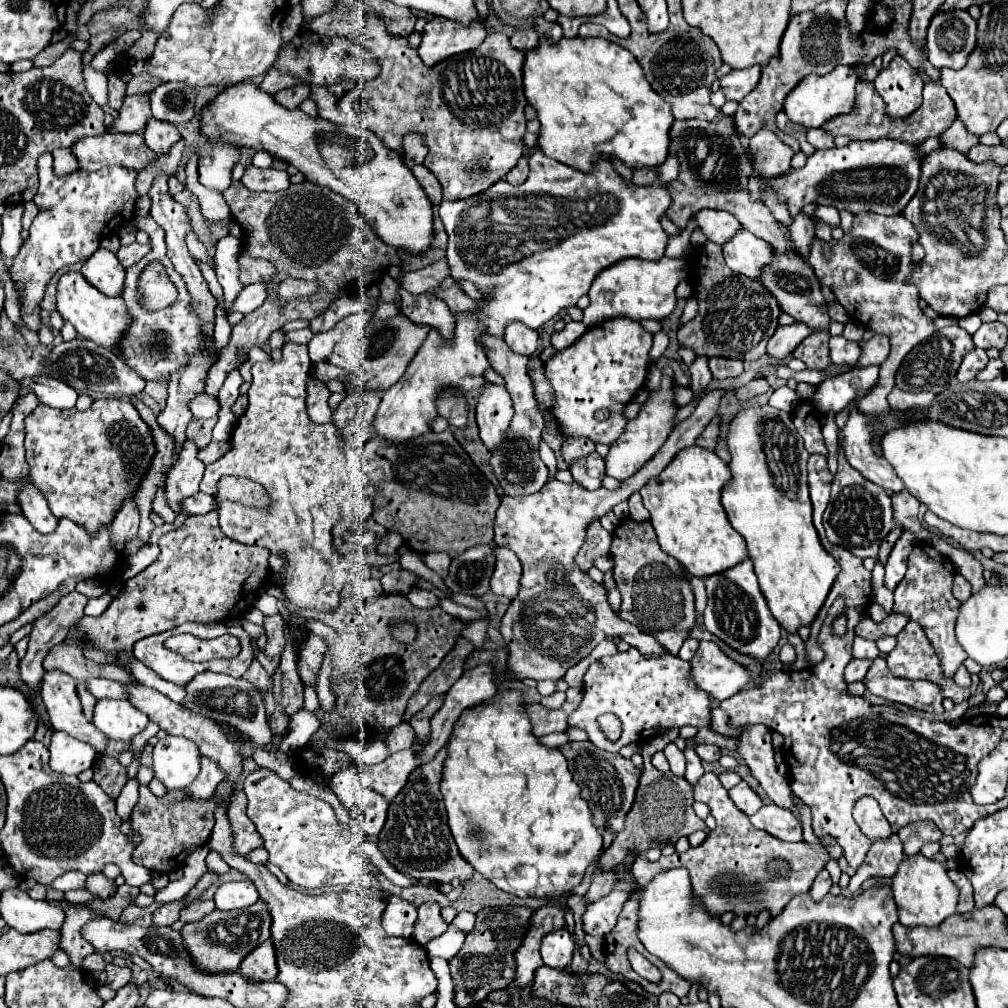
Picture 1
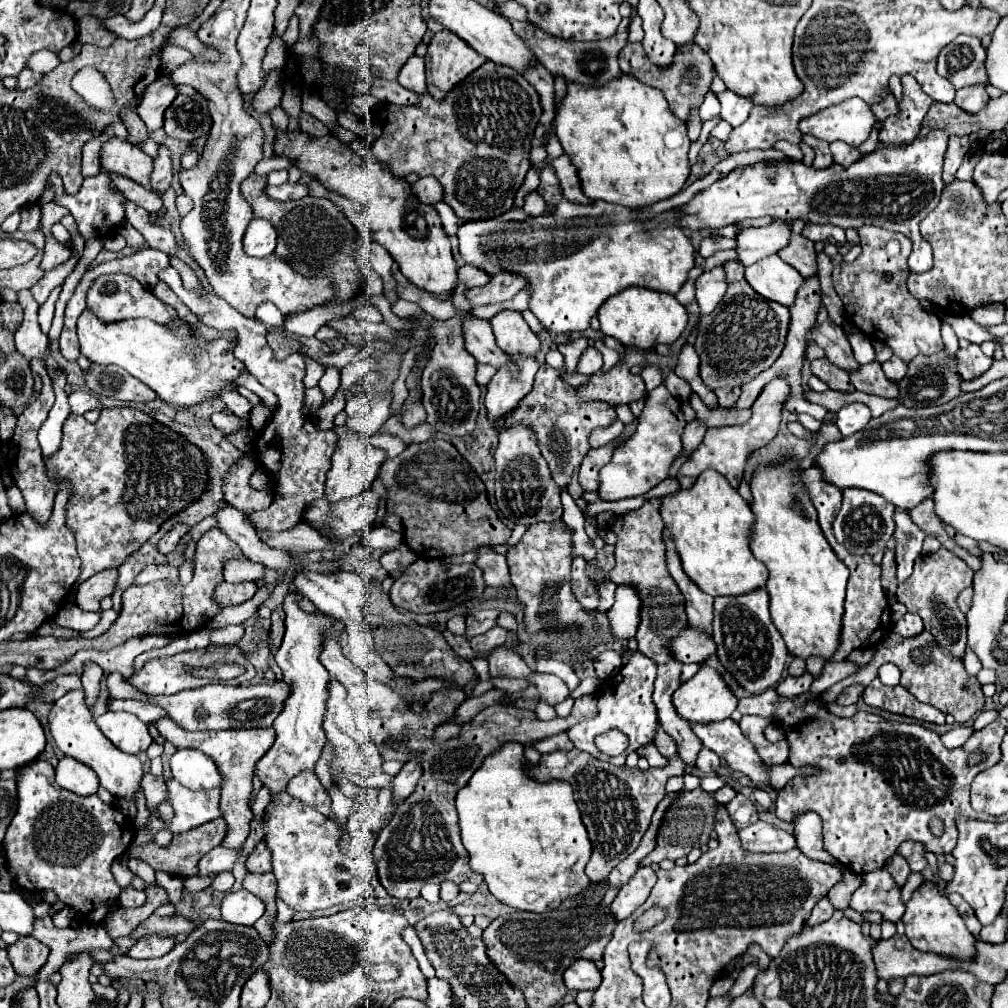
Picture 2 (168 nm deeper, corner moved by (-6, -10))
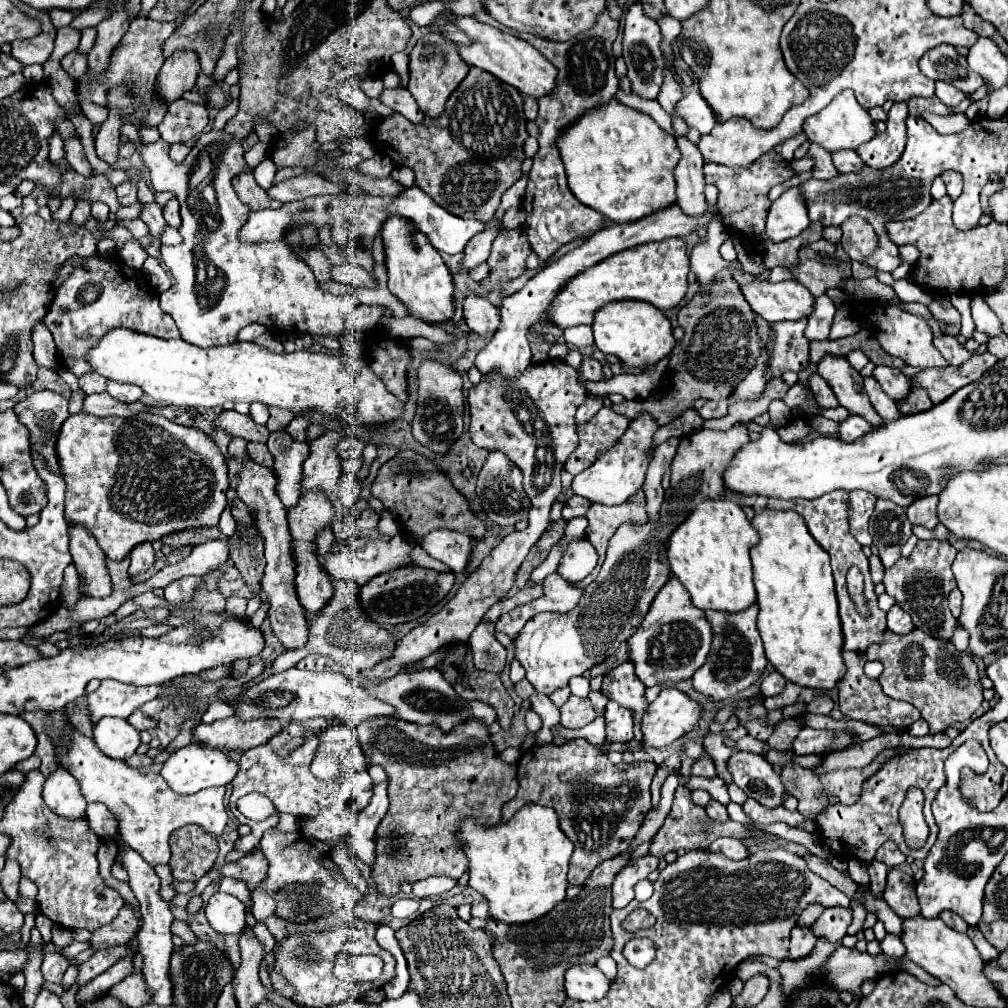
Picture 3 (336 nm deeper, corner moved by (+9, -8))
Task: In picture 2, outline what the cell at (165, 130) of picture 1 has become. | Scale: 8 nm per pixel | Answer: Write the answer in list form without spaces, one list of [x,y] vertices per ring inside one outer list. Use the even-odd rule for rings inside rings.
[[[160,146],[160,154],[154,160],[154,170],[150,176],[150,190],[156,194],[164,194],[172,180],[172,160],[170,150],[166,146]]]

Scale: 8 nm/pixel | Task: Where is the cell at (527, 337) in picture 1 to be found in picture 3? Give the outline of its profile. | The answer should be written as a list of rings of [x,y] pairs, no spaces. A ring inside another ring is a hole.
[[[467,296],[465,298],[463,318],[465,318],[469,330],[479,334],[481,338],[491,338],[497,332],[499,324],[501,324],[499,308],[493,306],[483,296]]]

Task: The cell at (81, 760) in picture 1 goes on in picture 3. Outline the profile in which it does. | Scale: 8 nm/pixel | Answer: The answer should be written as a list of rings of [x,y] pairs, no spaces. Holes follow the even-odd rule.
[[[55,768],[55,772],[47,776],[47,782],[43,786],[43,800],[53,812],[61,814],[63,818],[85,816],[87,800],[81,794],[79,782],[65,768]]]

